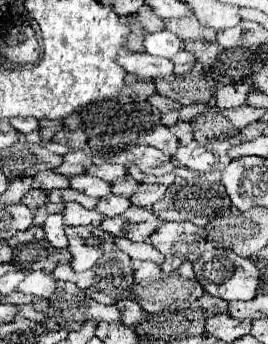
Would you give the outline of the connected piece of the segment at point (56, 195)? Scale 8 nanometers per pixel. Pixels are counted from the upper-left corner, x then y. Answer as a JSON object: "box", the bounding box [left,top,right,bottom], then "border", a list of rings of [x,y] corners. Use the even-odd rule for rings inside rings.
{"box":[47,189,97,209],"border":[[[53,189],[47,193],[47,199],[51,203],[67,203],[67,201],[75,201],[87,209],[93,209],[97,205],[97,199],[91,199],[83,193],[77,193],[75,189]]]}

